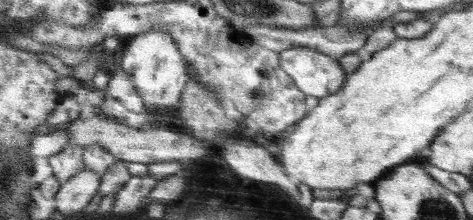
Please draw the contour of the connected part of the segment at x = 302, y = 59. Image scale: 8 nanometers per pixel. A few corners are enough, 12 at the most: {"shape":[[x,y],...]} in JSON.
{"shape":[[302,46],[286,48],[280,66],[305,95],[338,92],[340,61]]}

